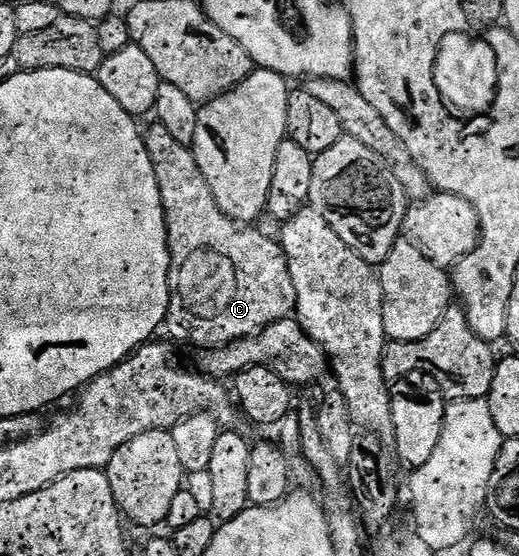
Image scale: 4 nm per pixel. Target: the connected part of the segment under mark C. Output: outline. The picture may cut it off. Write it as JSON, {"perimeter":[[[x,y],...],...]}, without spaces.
{"perimeter":[[[153,122],[149,129],[147,127],[144,129],[143,135],[147,154],[151,158],[151,166],[155,170],[155,182],[159,182],[159,194],[163,202],[165,225],[169,235],[169,313],[165,315],[164,323],[164,327],[169,328],[170,337],[168,336],[168,339],[178,345],[194,344],[197,350],[214,349],[235,344],[238,340],[246,340],[248,336],[257,336],[268,324],[273,324],[276,320],[290,319],[297,306],[297,295],[295,294],[295,282],[291,282],[289,263],[280,243],[274,237],[272,240],[271,237],[256,232],[256,227],[238,224],[236,220],[232,220],[230,216],[223,214],[223,210],[219,208],[219,202],[215,200],[215,194],[211,192],[211,186],[207,186],[207,178],[203,178],[203,170],[199,170],[199,162],[195,162],[192,147],[183,142],[178,142],[171,135],[171,130],[167,130],[167,126],[163,126],[160,122]]]}

